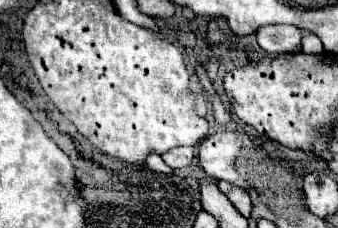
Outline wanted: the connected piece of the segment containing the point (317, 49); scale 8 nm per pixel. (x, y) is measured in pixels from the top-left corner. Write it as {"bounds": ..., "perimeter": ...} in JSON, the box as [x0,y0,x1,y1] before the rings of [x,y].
{"bounds":[302,31,322,55],"perimeter":[[[302,31],[304,33],[304,39],[302,39],[302,51],[306,53],[306,55],[318,55],[318,53],[322,53],[322,47],[318,45],[318,37],[314,35],[314,33],[310,33],[310,31]]]}

